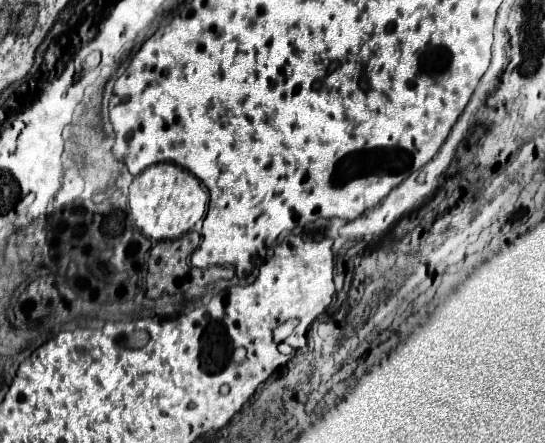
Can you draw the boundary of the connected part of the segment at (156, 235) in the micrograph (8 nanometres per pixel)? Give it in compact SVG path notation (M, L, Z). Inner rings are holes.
M158 163L142 171L138 177L134 177L128 201L132 219L140 233L148 237L152 243L158 243L166 239L180 239L184 233L188 233L196 225L196 221L204 217L208 193L190 171L174 163Z

